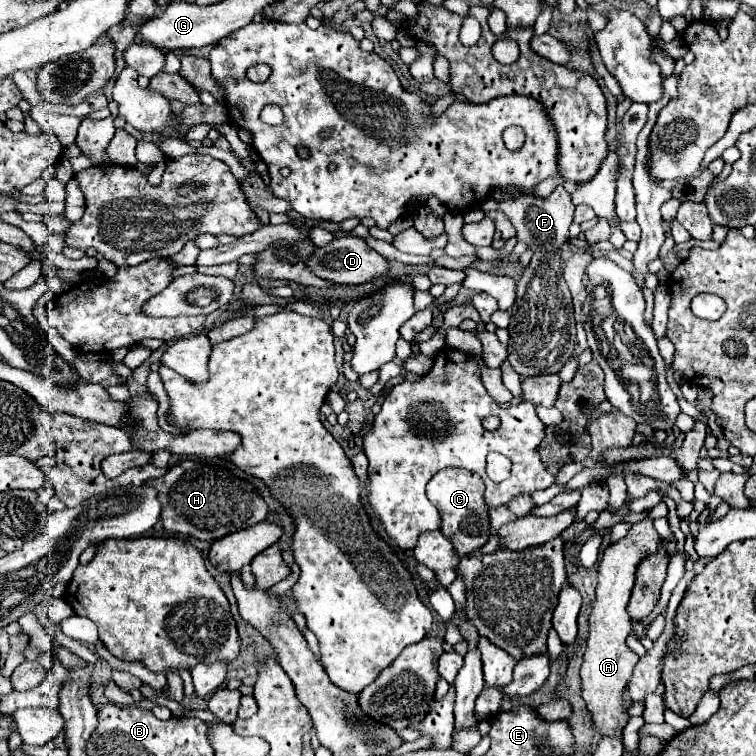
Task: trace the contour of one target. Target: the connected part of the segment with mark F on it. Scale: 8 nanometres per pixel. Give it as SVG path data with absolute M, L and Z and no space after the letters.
M558 186L548 198L520 196L518 202L497 202L488 199L481 210L504 212L512 226L516 228L518 242L524 242L532 250L532 260L522 272L516 290L516 302L510 308L510 342L508 342L508 362L522 376L542 376L558 374L560 368L572 358L576 344L576 324L568 284L560 270L560 252L568 242L568 228L574 216L574 204L564 186Z

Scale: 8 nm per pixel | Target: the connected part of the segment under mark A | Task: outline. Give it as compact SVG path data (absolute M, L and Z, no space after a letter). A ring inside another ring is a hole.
M660 502L658 506L650 510L650 514L644 520L632 524L632 528L628 530L624 538L610 544L602 552L602 558L598 564L596 602L590 614L590 636L586 642L580 678L582 678L582 698L586 700L588 710L592 712L594 724L602 736L620 734L622 726L626 726L628 722L628 714L622 708L622 696L632 676L632 670L638 662L638 654L634 654L626 644L626 638L632 630L632 620L626 612L626 606L628 606L630 592L634 586L634 574L640 562L644 560L644 556L654 554L662 542L652 522L656 518L666 518L666 516L668 516L668 506Z

